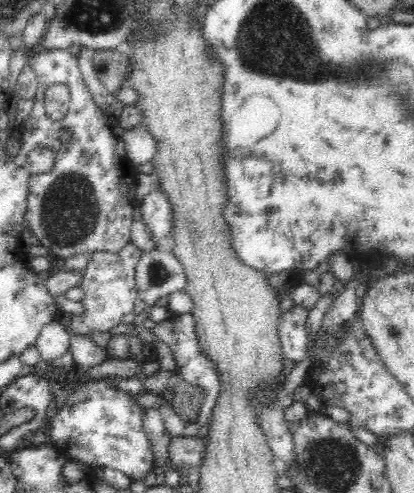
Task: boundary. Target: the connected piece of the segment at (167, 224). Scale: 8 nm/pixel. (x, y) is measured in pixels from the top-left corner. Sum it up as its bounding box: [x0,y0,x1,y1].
[139,190,173,244]

